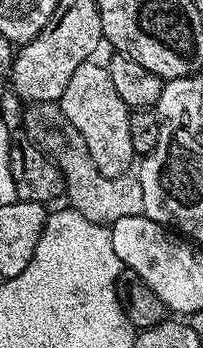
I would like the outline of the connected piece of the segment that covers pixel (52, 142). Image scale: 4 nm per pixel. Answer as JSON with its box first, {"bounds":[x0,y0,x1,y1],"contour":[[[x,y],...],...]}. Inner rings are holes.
{"bounds":[21,102,144,226],"contour":[[[39,102],[26,107],[25,117],[21,124],[25,127],[24,135],[38,144],[57,165],[65,179],[64,195],[69,196],[68,207],[73,208],[85,218],[96,224],[111,226],[119,218],[139,216],[144,213],[143,190],[136,175],[104,176],[95,166],[91,154],[87,150],[87,142],[83,142],[83,134],[71,126],[67,114],[63,114],[60,103]]]}

